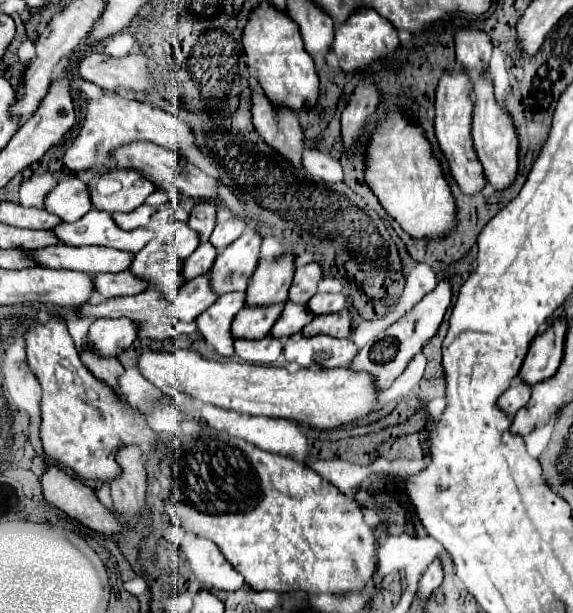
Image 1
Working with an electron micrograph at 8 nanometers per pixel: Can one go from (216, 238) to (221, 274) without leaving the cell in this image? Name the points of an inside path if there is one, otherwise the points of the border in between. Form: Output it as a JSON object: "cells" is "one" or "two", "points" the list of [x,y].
{"cells":"two","points":[[219,252],[222,252],[224,248],[227,248],[232,242],[240,238],[249,223]]}

